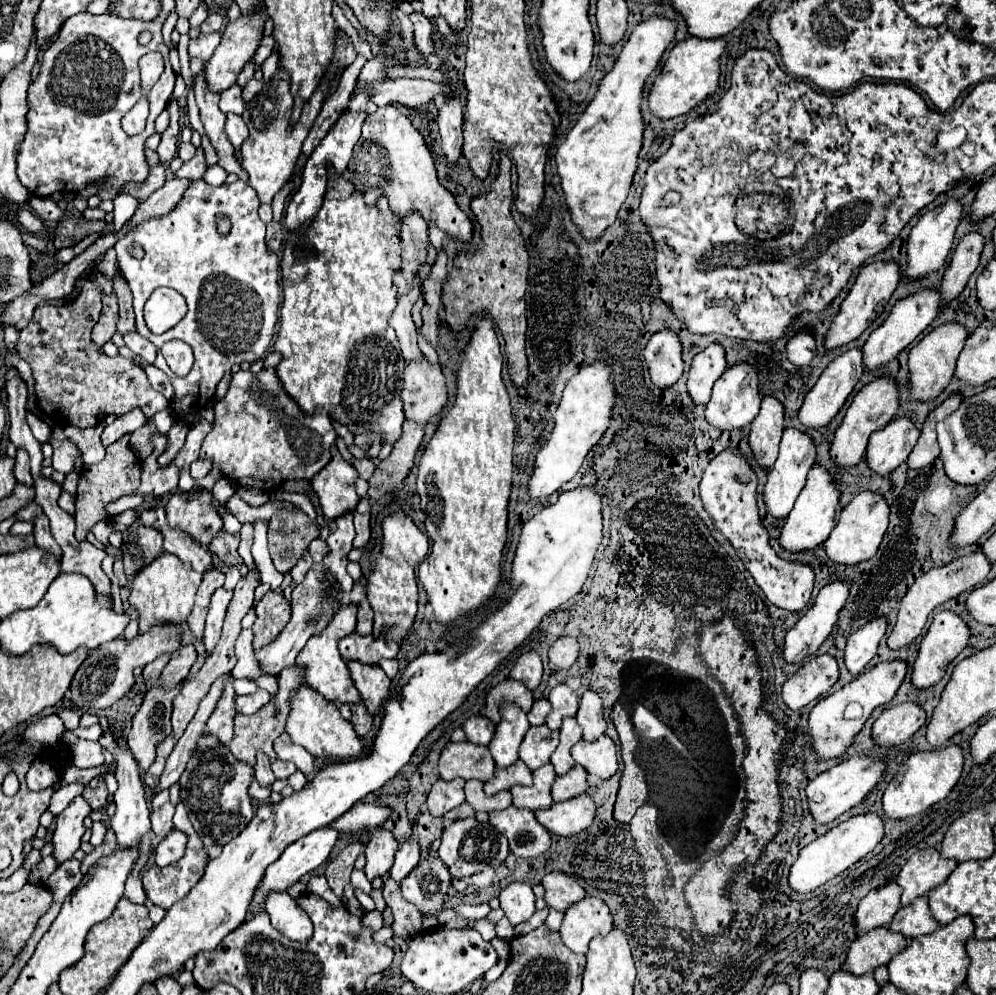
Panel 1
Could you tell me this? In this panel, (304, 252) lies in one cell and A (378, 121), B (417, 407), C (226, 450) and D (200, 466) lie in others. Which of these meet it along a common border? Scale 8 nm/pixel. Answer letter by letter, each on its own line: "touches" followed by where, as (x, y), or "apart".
A: touches (375, 201)
B: touches (401, 391)
C: touches (296, 400)
D: apart

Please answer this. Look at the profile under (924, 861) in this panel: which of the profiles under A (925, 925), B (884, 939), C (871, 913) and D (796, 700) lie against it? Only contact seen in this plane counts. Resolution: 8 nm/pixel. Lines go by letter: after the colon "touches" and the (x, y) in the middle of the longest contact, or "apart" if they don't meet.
A: touches (913, 901)
B: apart
C: touches (900, 892)
D: apart

